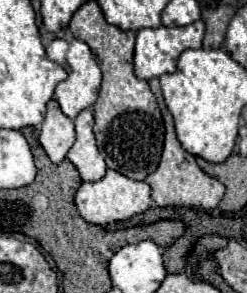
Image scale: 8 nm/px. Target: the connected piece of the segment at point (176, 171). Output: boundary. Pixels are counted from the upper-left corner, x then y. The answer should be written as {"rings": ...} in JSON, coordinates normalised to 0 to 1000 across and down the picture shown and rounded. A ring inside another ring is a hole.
{"rings":[[[640,266],[603,276],[611,311],[632,331],[648,379],[656,386],[660,420],[668,433],[668,464],[660,488],[660,515],[652,529],[652,549],[644,549],[644,570],[628,590],[611,590],[587,618],[603,625],[611,638],[611,672],[619,686],[644,700],[644,706],[789,706],[789,713],[870,713],[879,693],[895,686],[903,659],[911,659],[911,638],[895,618],[846,604],[838,590],[822,590],[798,556],[789,556],[789,536],[773,522],[757,522],[733,488],[717,481],[709,468],[709,433],[700,433],[700,399],[684,386],[676,362],[664,348],[664,334],[648,300],[648,276]]]}

